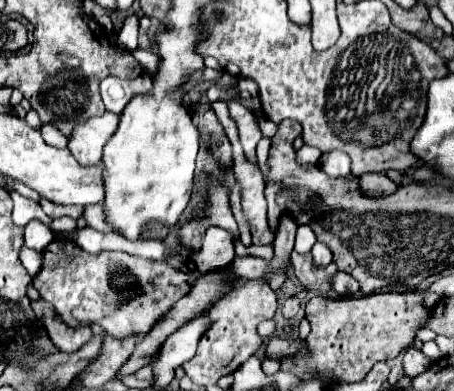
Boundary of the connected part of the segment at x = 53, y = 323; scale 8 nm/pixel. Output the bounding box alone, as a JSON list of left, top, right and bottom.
[30,300,92,352]

